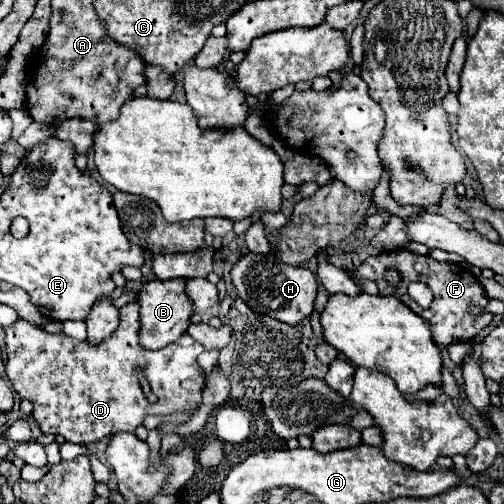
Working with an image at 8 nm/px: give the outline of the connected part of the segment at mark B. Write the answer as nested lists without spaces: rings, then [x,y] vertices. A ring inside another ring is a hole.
[[[148,281],[138,293],[140,305],[140,345],[144,349],[162,349],[186,333],[190,325],[192,301],[184,293],[186,281]]]

